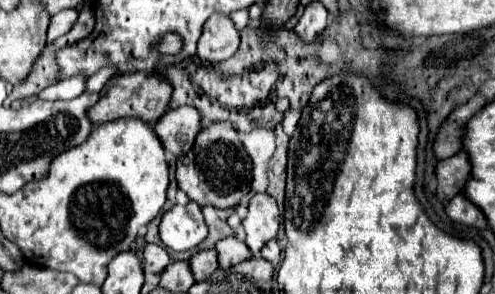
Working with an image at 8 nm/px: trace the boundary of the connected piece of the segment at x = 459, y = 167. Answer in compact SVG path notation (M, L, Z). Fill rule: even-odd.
M460 151L454 157L440 161L436 167L436 177L438 177L438 197L452 199L466 187L466 181L470 179L468 153Z

